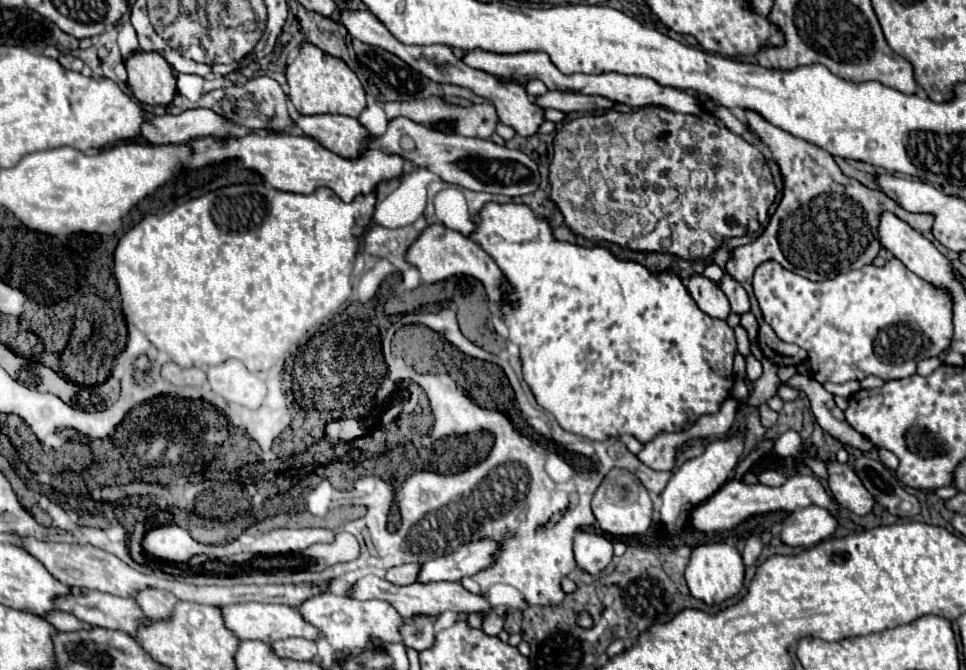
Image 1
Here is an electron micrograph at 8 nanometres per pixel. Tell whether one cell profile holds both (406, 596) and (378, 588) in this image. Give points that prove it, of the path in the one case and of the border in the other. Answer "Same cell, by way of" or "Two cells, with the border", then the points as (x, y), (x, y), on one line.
Same cell, by way of (376, 590)

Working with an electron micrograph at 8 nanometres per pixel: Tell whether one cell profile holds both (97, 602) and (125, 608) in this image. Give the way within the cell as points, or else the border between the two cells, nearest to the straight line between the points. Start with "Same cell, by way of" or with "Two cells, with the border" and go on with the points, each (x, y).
Same cell, by way of (111, 606)

